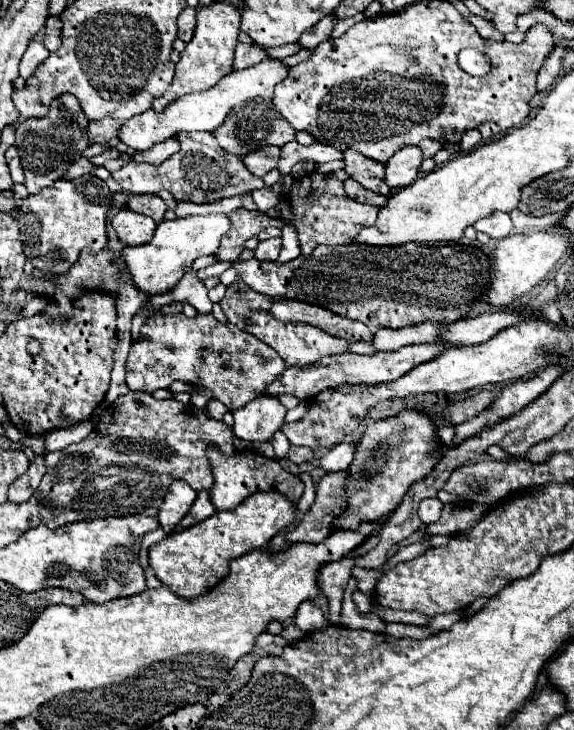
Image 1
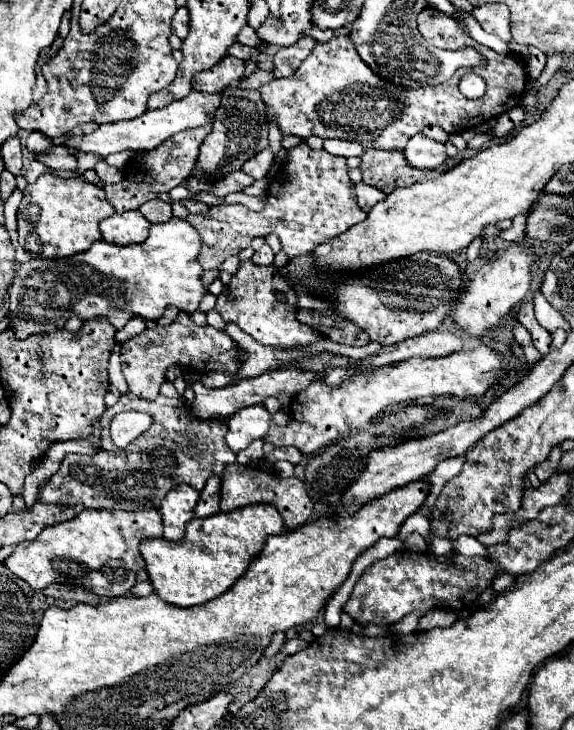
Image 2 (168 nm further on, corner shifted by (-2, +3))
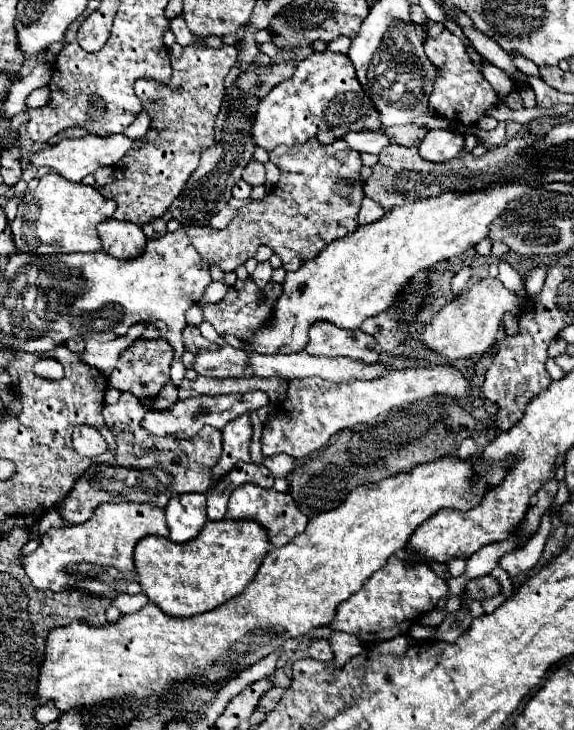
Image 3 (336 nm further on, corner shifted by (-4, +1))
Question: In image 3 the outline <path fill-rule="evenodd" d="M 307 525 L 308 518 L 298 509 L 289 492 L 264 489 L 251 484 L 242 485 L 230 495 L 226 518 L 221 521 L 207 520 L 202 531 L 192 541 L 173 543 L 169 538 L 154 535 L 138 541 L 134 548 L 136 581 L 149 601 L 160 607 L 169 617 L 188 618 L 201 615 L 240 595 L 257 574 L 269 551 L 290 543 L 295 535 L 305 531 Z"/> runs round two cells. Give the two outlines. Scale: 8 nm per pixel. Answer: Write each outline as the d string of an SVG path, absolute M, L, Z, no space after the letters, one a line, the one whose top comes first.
M251 484L233 490L228 501L226 519L256 521L268 533L269 542L274 548L290 543L291 539L298 533L303 533L308 525L308 518L298 509L289 492L279 492L273 488L264 489Z
M226 518L221 521L207 520L199 535L187 543L173 543L169 538L154 535L138 541L134 548L136 581L149 601L160 607L169 617L194 617L217 609L240 595L257 574L263 558L273 548L268 533L256 521Z

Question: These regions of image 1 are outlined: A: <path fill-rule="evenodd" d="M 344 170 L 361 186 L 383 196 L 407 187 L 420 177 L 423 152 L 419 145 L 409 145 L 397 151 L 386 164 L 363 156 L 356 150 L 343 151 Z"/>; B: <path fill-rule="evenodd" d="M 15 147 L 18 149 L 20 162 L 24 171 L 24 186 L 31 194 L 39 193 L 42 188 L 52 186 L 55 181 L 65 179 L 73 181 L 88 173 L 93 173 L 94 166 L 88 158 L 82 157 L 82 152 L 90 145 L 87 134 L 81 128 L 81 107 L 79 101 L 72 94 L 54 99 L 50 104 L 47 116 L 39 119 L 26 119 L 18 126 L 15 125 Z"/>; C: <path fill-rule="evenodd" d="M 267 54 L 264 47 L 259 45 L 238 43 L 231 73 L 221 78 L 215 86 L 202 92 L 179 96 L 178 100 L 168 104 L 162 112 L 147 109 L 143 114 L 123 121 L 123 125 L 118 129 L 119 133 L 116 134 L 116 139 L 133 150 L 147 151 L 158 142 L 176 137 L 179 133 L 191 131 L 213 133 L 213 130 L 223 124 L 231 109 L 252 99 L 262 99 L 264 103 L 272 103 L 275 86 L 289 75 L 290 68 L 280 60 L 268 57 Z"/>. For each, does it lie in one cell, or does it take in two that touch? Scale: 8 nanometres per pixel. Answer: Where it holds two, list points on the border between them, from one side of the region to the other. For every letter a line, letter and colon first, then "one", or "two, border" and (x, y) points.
A: two, border (386, 164), (383, 179), (394, 190)
B: two, border (81, 157), (77, 157), (66, 167), (62, 174), (63, 177)
C: two, border (267, 57), (242, 70), (232, 71)

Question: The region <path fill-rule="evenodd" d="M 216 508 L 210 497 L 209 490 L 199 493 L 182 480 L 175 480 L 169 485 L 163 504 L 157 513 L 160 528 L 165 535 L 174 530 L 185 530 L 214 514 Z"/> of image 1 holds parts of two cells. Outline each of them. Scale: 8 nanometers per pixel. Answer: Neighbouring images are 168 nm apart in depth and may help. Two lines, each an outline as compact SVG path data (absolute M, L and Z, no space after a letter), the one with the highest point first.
M175 480L169 485L163 504L157 513L157 519L160 528L164 530L165 535L172 534L179 522L187 515L195 499L197 499L196 490L193 490L182 480Z
M200 491L197 494L197 499L193 502L191 509L189 509L189 512L187 512L187 515L181 522L179 522L179 525L177 525L175 530L185 530L185 528L189 528L190 526L193 526L193 524L206 520L206 518L209 518L215 511L216 508L213 507L210 491Z

